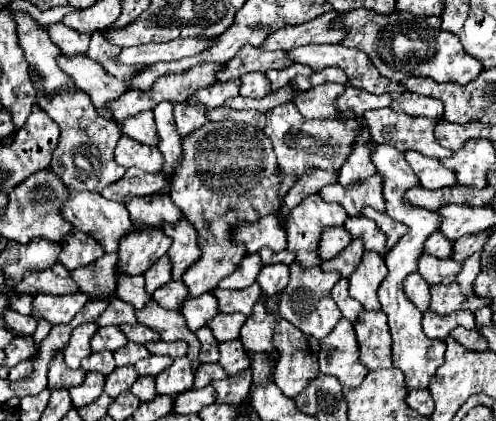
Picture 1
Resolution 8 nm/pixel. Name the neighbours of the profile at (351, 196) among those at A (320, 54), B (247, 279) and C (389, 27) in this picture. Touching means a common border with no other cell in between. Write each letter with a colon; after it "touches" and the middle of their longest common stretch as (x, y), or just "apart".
A: apart
B: apart
C: apart

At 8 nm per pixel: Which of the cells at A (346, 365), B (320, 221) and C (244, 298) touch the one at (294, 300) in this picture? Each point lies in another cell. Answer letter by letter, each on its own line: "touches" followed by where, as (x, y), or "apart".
A: touches (331, 330)
B: touches (305, 267)
C: apart

